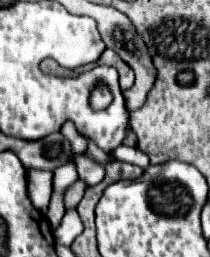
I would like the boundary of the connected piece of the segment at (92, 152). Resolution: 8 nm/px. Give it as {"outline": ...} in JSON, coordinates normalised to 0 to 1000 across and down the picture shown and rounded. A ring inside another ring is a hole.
{"outline":[[[410,533],[410,549],[419,556],[419,580],[414,595],[452,623],[467,626],[467,634],[500,642],[505,634],[519,634],[524,626],[543,626],[514,595],[476,580],[438,541],[419,541]]]}

